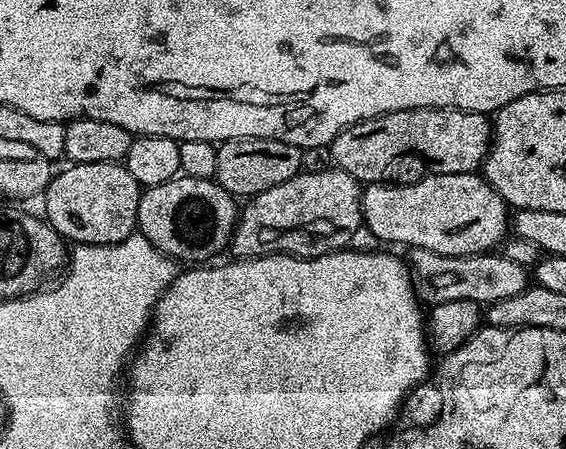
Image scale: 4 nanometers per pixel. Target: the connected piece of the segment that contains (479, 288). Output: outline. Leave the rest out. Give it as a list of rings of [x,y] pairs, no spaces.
[[[429,250],[411,251],[406,261],[412,271],[412,284],[421,303],[429,307],[446,304],[446,300],[474,300],[491,304],[518,296],[530,285],[529,271],[514,260],[506,260],[503,252],[471,254],[470,256],[442,256]]]

